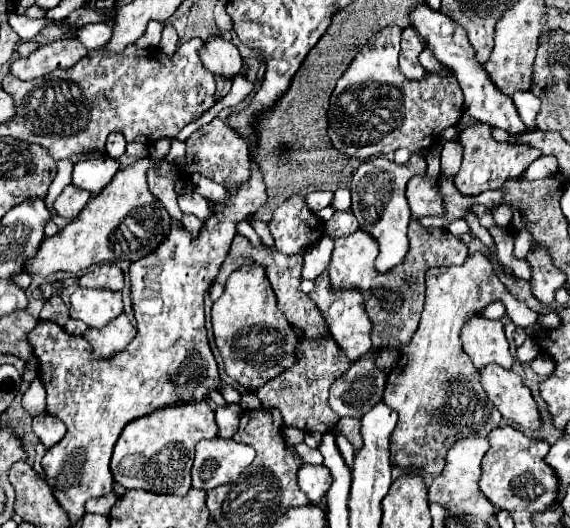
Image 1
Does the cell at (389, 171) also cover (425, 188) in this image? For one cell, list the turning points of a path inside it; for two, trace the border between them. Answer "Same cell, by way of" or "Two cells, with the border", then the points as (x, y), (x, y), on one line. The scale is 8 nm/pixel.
Two cells, with the border (412, 218), (411, 208), (409, 207), (409, 202), (407, 201), (406, 188), (408, 182), (411, 180), (411, 177), (413, 177), (413, 175), (425, 172)

